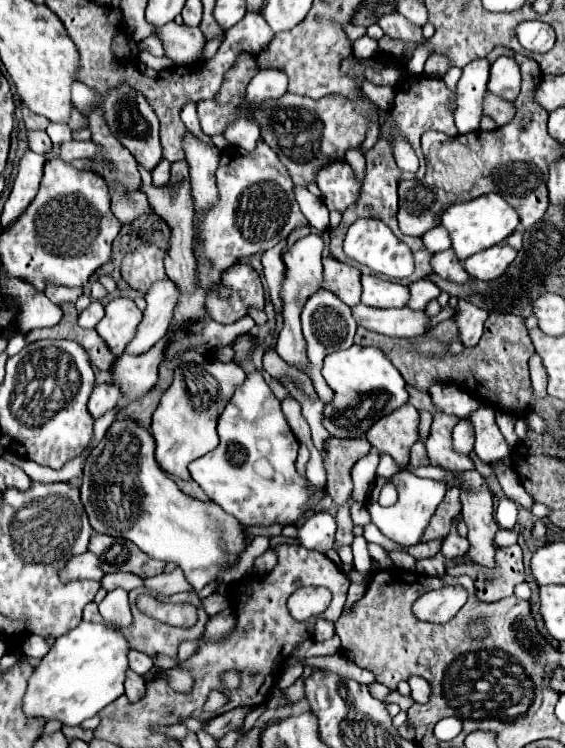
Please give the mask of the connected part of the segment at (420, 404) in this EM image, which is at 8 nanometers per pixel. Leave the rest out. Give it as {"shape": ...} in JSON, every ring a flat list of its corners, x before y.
{"shape":[[409,388,409,404,413,404,417,410,427,410,433,408,431,396,427,392,421,392,417,388]]}

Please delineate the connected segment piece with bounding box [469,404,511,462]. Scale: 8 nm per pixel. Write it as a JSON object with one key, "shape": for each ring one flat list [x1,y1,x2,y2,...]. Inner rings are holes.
{"shape":[[483,404,479,410,475,410,469,420,473,422,475,428,475,452,481,460,493,462,499,458,509,456,509,444,505,442,503,434,497,428,495,422,495,410,489,404]]}

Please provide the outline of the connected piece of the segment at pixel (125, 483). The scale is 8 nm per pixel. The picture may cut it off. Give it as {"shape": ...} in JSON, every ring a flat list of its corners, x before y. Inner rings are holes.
{"shape":[[131,418,115,420,105,438,91,450,85,460,79,492,95,532,123,536,147,556,179,564,195,590,213,582,219,570,235,564,239,552,245,550,243,526,215,502,201,502,183,494,159,468,149,428]]}

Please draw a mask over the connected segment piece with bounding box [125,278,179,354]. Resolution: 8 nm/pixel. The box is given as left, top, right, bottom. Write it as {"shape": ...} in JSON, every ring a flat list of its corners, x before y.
{"shape":[[169,278,159,280,153,284,153,288,149,288,145,294,147,308,137,328,137,336,125,348,127,354,143,354,167,334,173,320,173,308,177,306,177,296,177,284,173,284]]}

